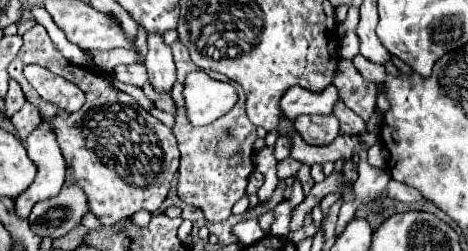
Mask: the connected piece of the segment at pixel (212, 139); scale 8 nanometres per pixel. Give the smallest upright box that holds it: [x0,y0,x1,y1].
[172,41,256,223]

